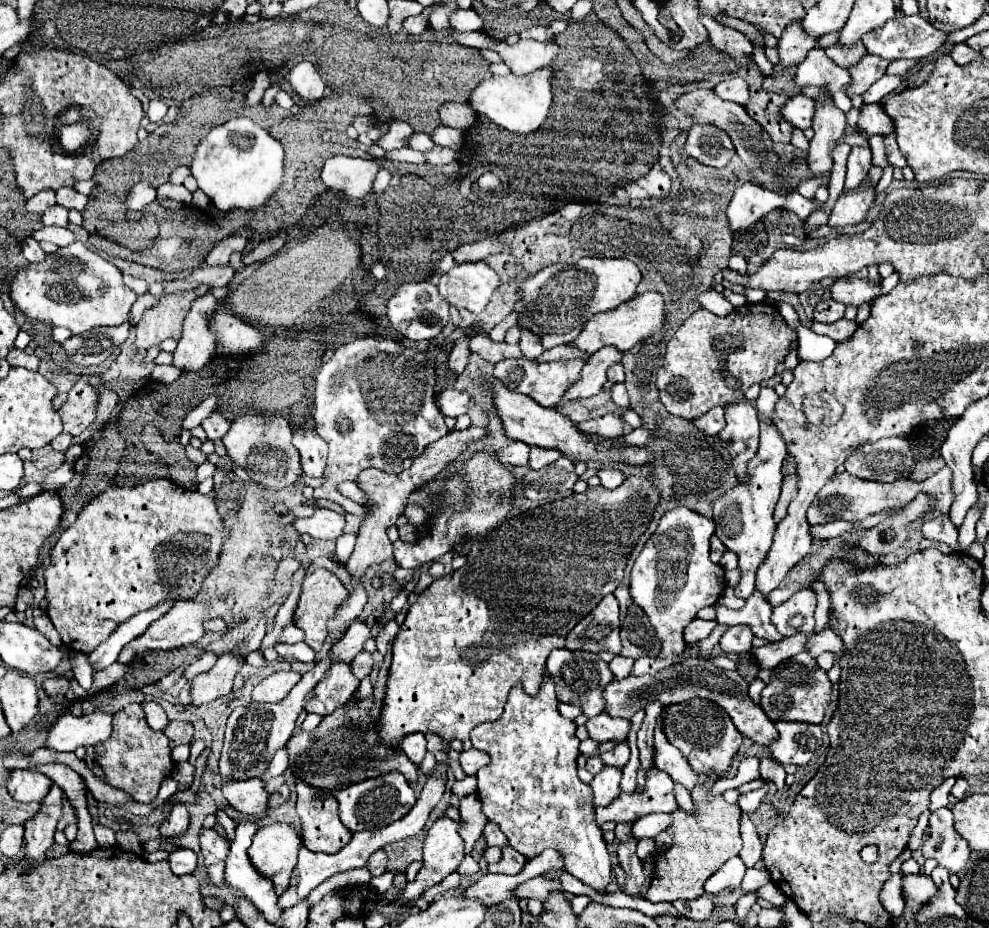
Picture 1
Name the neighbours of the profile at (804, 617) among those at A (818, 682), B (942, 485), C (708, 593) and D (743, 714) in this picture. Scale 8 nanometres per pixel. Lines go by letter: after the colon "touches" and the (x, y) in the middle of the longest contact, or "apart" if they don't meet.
A: apart
B: apart
C: apart
D: apart

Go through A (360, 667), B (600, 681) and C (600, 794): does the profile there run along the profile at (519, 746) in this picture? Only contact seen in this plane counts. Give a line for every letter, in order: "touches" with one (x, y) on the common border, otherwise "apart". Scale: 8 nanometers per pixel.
A: apart
B: touches (555, 685)
C: touches (592, 795)

